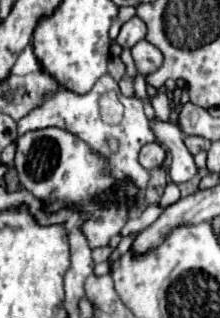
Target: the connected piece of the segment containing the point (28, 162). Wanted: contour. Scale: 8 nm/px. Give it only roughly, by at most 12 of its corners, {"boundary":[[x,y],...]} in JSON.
{"boundary":[[58,128],[16,138],[20,184],[54,212],[86,216],[90,248],[108,246],[130,212],[102,208],[104,160]]}

